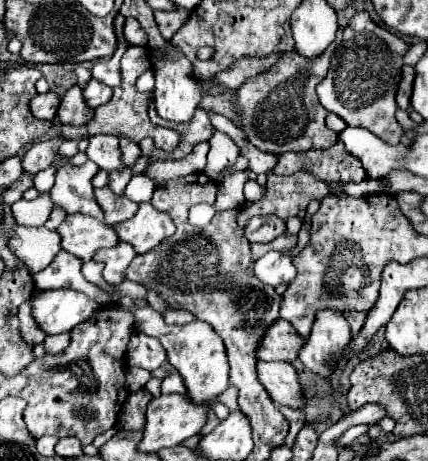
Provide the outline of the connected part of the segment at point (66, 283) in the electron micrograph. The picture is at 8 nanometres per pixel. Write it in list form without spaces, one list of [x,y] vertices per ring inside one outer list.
[[[59,251],[47,269],[33,275],[35,285],[39,289],[75,289],[97,301],[99,305],[113,305],[107,293],[103,293],[97,285],[89,283],[81,273],[81,261],[67,251]]]

